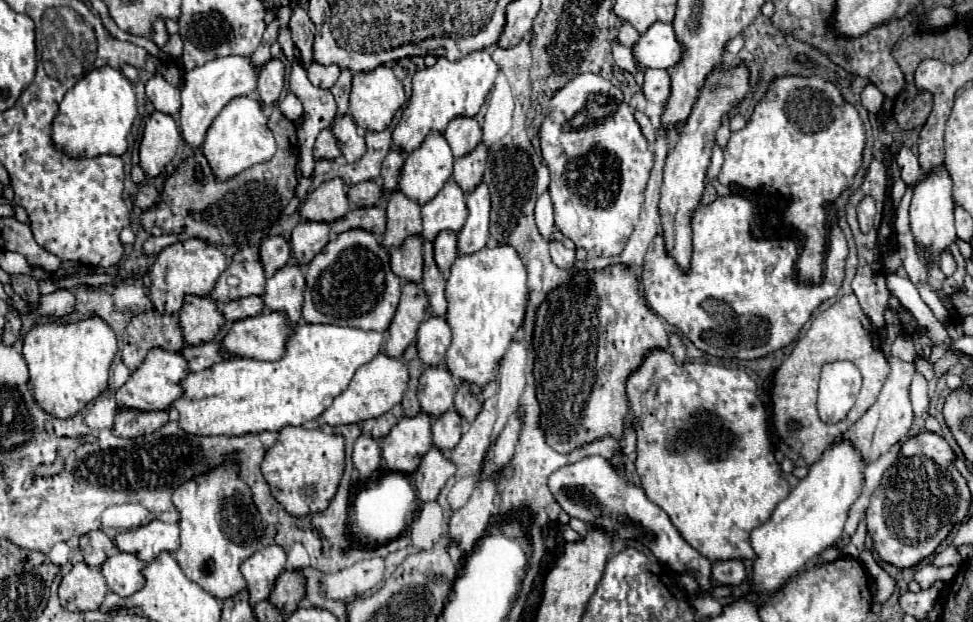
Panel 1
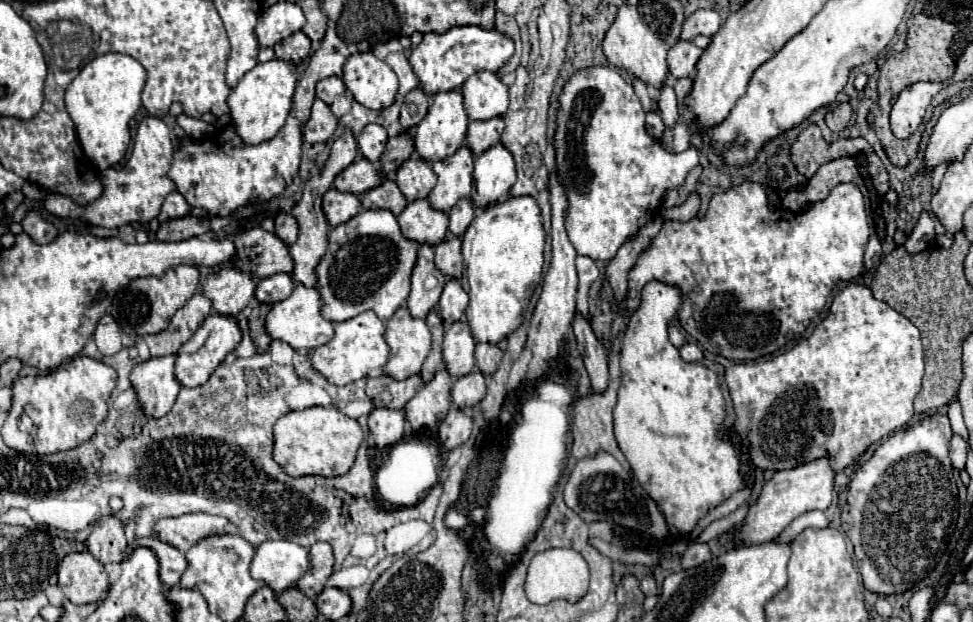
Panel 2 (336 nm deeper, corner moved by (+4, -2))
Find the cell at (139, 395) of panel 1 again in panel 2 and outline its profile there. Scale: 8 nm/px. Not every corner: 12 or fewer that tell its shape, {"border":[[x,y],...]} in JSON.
{"border":[[209,315],[175,353],[181,387],[199,387],[241,341],[231,317]]}

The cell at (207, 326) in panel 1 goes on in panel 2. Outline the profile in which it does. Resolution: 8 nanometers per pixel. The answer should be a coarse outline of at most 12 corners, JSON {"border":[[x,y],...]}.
{"border":[[223,267],[201,293],[233,317],[251,303],[251,275]]}

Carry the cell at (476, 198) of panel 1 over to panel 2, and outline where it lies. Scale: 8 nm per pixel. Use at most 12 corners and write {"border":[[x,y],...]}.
{"border":[[501,143],[477,155],[473,207],[509,193],[517,175]]}

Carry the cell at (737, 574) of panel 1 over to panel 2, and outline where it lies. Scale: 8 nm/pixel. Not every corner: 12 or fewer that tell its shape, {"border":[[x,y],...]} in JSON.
{"border":[[695,543],[681,557],[683,569],[711,559],[709,545]]}

